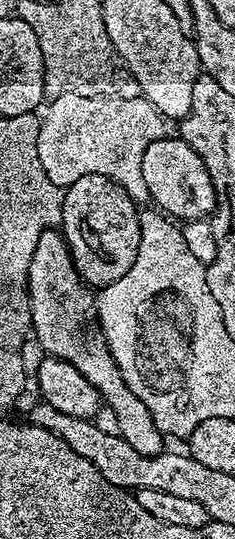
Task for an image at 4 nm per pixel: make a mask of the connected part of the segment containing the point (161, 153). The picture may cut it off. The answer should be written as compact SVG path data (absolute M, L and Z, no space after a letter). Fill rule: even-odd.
M167 136L148 144L148 152L144 152L144 184L148 184L150 202L159 211L165 212L174 220L209 219L218 205L218 194L214 191L214 181L198 153L191 148L181 136Z

